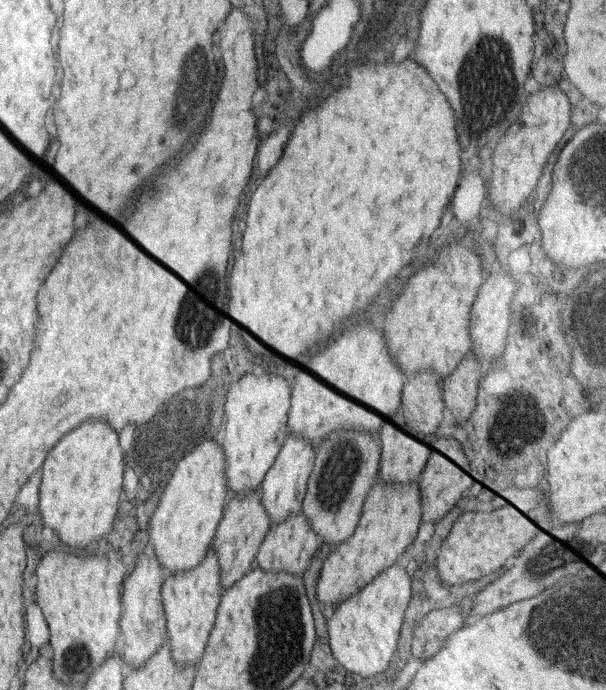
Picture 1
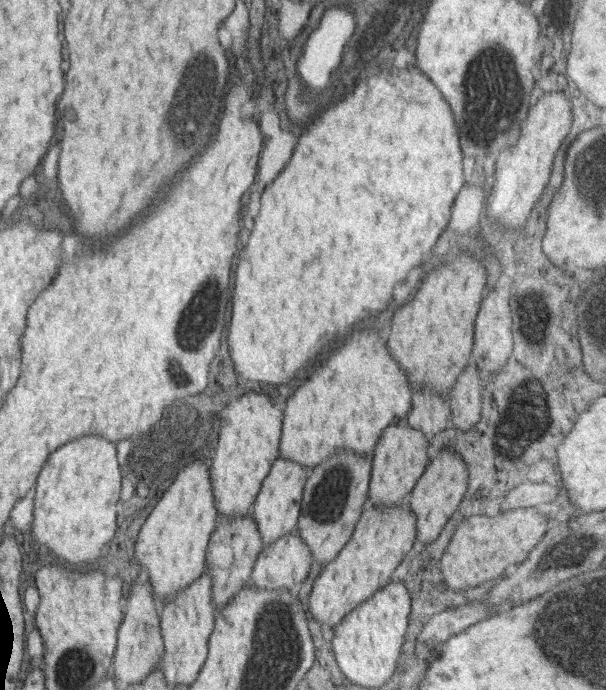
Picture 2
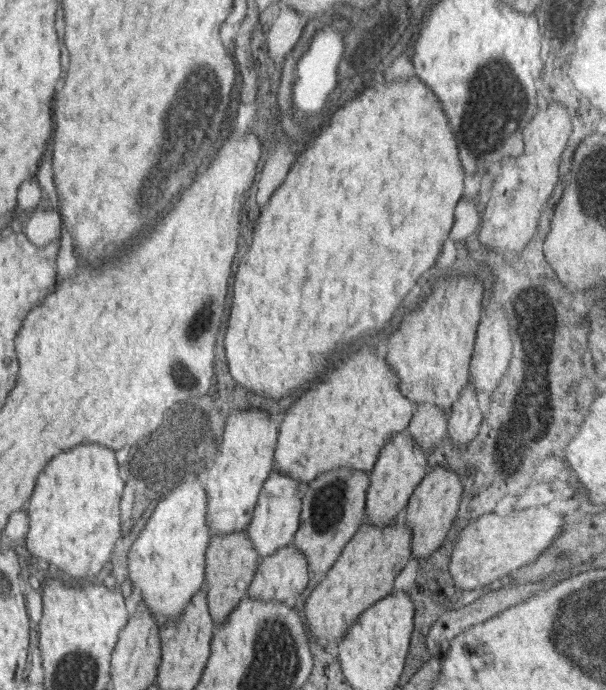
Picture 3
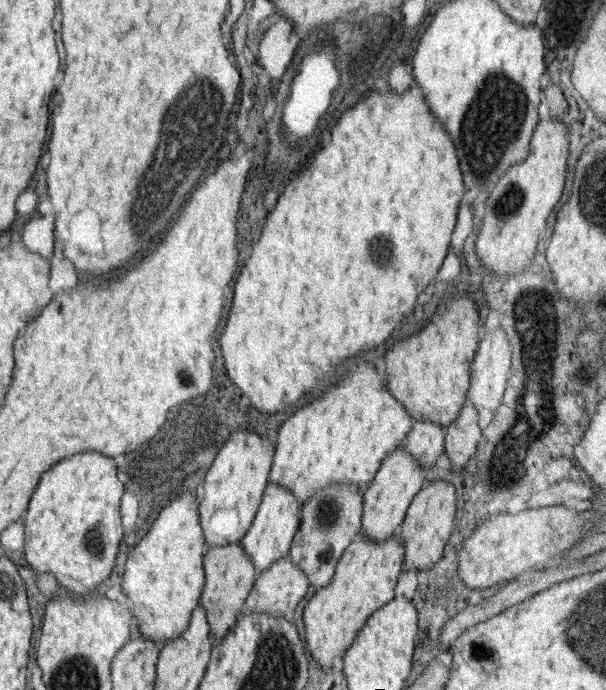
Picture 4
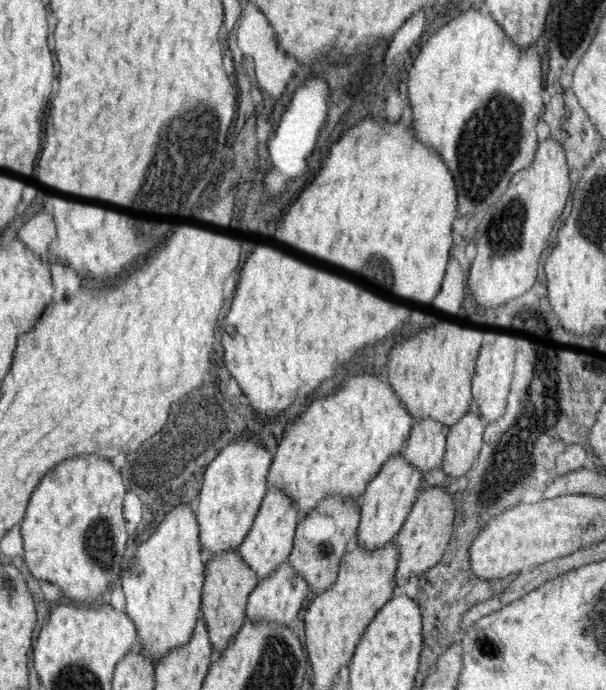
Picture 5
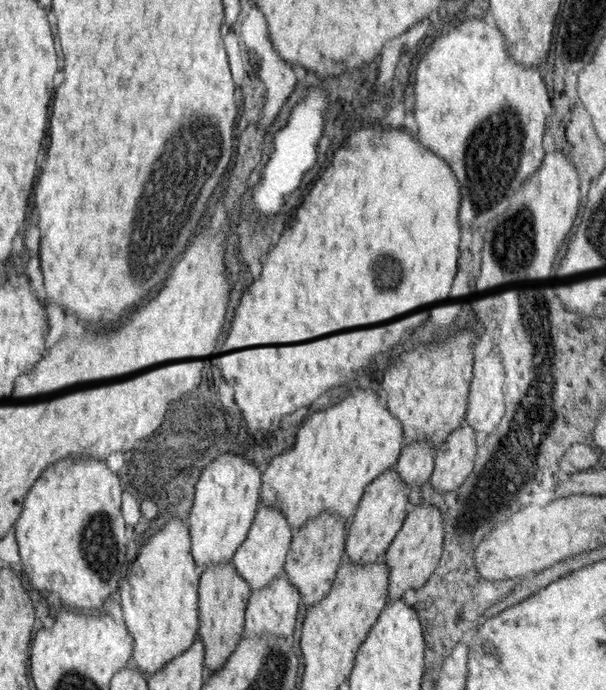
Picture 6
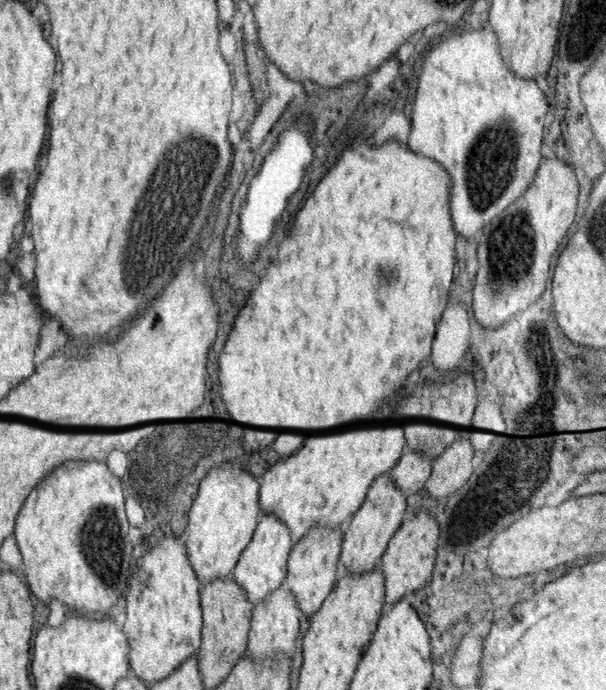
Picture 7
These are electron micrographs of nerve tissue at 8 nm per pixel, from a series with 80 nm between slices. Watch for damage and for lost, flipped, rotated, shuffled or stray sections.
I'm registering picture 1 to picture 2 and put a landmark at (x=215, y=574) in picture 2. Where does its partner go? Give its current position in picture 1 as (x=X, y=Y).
(x=219, y=569)

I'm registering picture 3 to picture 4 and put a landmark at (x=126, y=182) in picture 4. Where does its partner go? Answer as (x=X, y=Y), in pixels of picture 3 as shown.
(x=126, y=182)

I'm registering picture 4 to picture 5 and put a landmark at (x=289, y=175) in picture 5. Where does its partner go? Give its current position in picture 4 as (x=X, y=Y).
(x=294, y=158)

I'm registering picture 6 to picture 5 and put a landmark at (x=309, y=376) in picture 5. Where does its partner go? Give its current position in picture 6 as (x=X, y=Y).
(x=303, y=380)

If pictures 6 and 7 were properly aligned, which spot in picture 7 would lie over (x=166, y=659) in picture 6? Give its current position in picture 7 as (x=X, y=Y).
(x=167, y=658)

